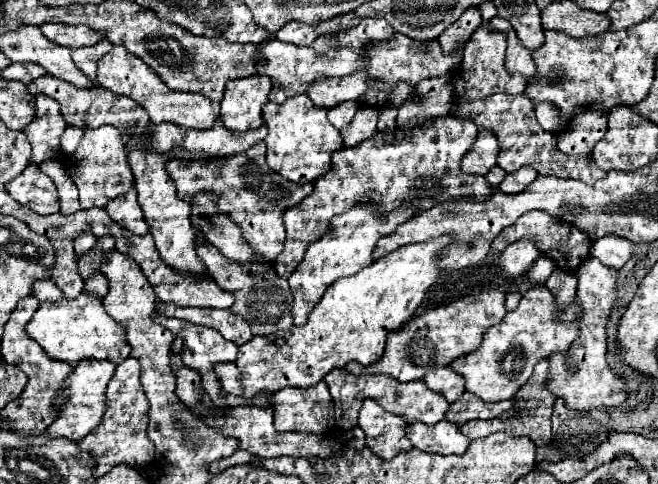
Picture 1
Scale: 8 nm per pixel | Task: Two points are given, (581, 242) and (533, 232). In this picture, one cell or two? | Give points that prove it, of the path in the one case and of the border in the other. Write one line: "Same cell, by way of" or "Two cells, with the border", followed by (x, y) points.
Same cell, by way of (548, 241)

